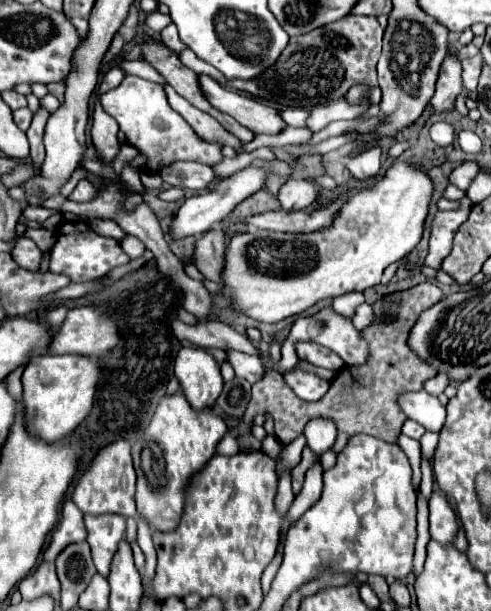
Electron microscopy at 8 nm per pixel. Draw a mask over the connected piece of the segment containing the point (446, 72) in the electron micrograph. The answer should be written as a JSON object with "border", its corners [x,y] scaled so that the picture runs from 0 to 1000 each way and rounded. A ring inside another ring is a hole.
{"border":[[[910,88],[894,118],[890,144],[878,160],[878,170],[886,183],[906,183],[927,173],[927,160],[939,154],[943,137],[939,137],[939,98],[927,88]]]}

